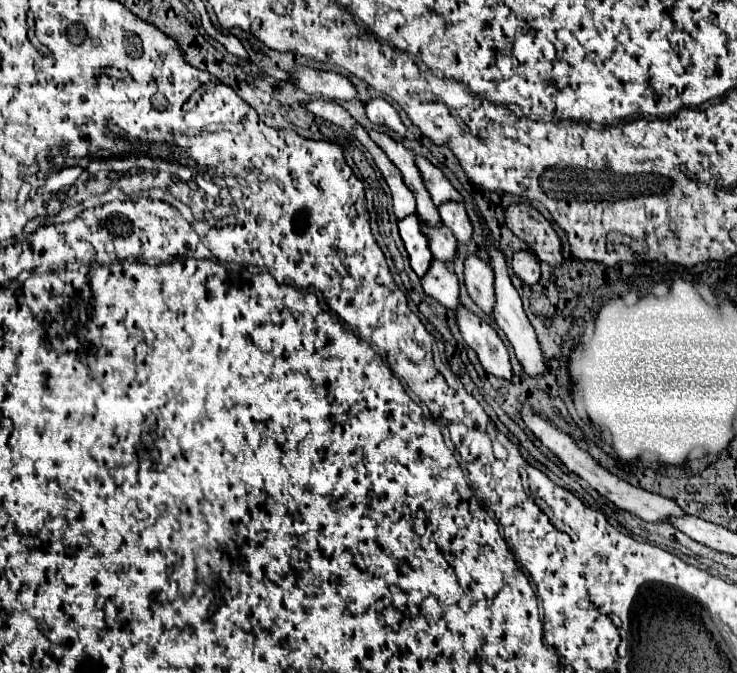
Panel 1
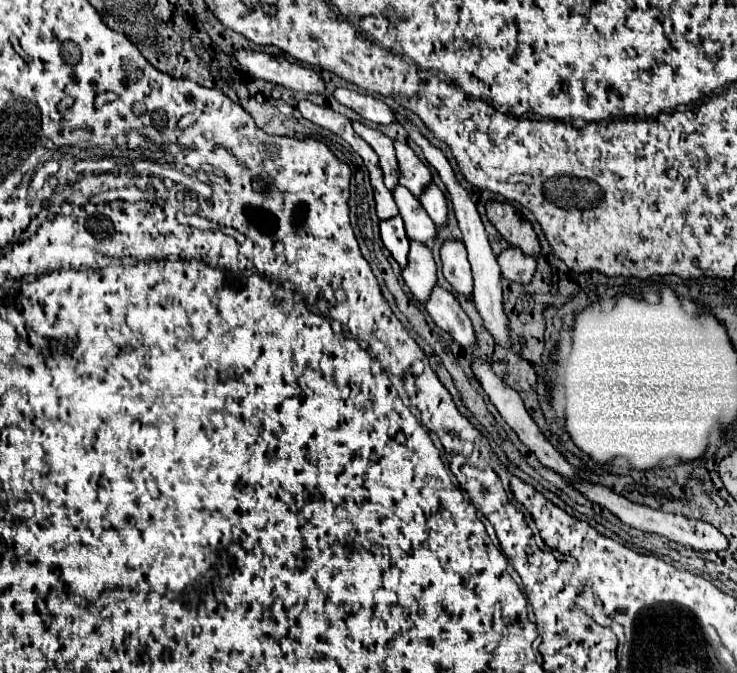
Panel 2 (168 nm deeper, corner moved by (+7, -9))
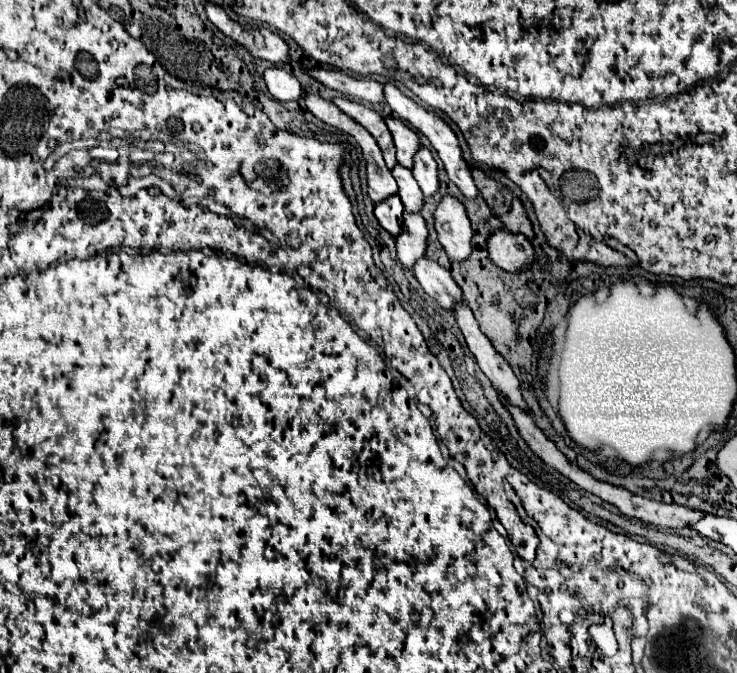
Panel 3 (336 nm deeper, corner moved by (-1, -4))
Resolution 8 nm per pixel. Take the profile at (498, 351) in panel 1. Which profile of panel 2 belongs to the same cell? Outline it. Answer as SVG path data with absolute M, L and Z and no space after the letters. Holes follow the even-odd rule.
M436 287L432 291L432 297L428 299L426 311L430 313L432 321L446 331L460 347L464 349L476 349L476 333L468 319L468 315L462 311L460 303L450 291L444 291L442 287Z

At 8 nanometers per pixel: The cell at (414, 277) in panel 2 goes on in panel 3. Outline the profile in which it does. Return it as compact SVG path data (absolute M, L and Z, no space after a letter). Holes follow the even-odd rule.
M404 210L404 226L402 226L402 232L394 236L394 242L396 242L398 260L406 268L412 268L412 260L416 260L416 256L426 254L426 236L428 236L428 230L426 230L424 218L418 212Z

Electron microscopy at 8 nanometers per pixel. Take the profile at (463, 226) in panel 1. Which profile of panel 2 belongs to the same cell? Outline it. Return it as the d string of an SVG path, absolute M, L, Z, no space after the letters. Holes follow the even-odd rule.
M432 183L420 197L422 207L430 215L430 219L436 223L436 227L446 227L448 223L448 203L444 193Z

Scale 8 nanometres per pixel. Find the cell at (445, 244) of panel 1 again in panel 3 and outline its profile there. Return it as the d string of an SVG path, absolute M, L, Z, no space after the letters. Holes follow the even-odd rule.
M396 164L392 168L392 176L396 178L398 182L398 196L404 204L404 208L412 210L412 212L418 212L422 208L422 202L424 202L424 194L420 192L416 180L412 178L410 170L404 168L402 164Z

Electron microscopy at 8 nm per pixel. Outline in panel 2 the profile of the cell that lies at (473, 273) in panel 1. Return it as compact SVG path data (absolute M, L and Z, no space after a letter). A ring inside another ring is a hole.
M446 241L440 249L442 257L442 273L446 281L458 291L460 295L472 297L474 295L474 279L472 269L466 259L466 249L462 241Z

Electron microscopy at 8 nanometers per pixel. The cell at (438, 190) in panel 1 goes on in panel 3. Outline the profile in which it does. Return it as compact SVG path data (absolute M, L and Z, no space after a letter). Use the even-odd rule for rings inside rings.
M384 116L384 122L388 130L392 132L394 146L396 146L396 160L404 164L406 168L412 168L412 156L416 154L416 148L420 146L420 140L414 130L410 130L402 120L396 120L392 116Z

